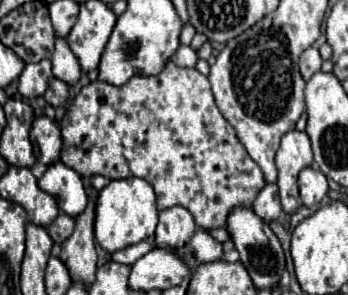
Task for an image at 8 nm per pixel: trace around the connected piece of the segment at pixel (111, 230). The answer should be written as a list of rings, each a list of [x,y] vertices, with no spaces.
[[[142,178],[112,180],[104,190],[98,192],[94,234],[96,234],[96,242],[110,254],[122,248],[128,248],[132,244],[138,244],[144,238],[154,236],[156,224],[158,224],[156,194],[146,180]]]

